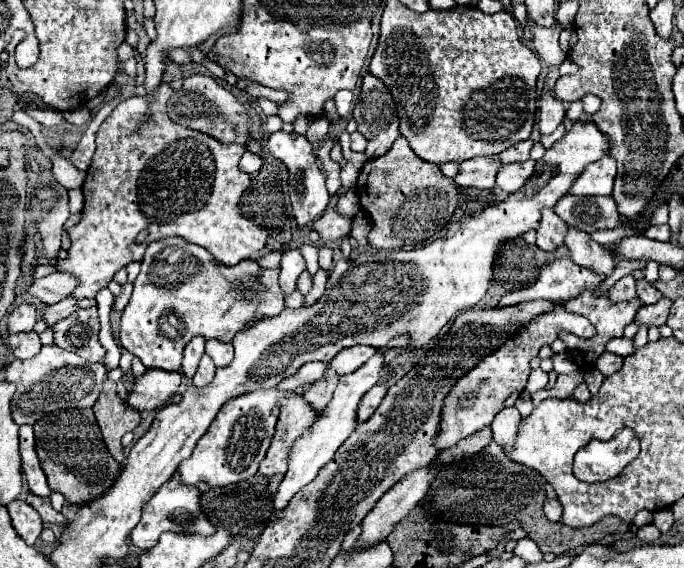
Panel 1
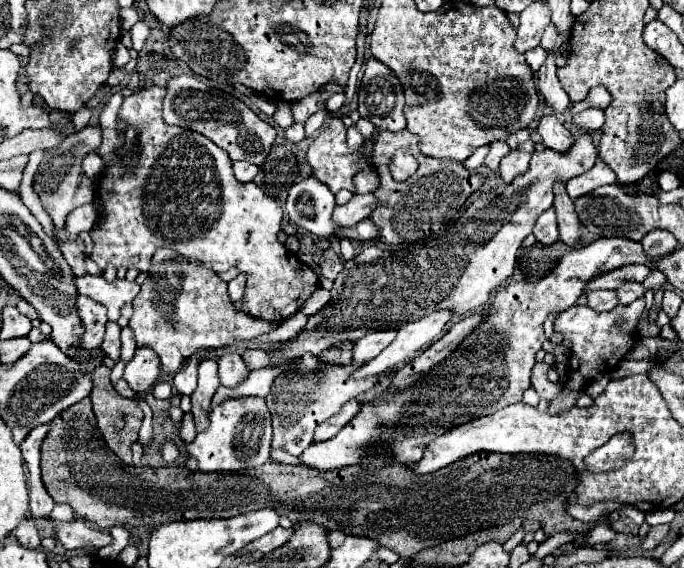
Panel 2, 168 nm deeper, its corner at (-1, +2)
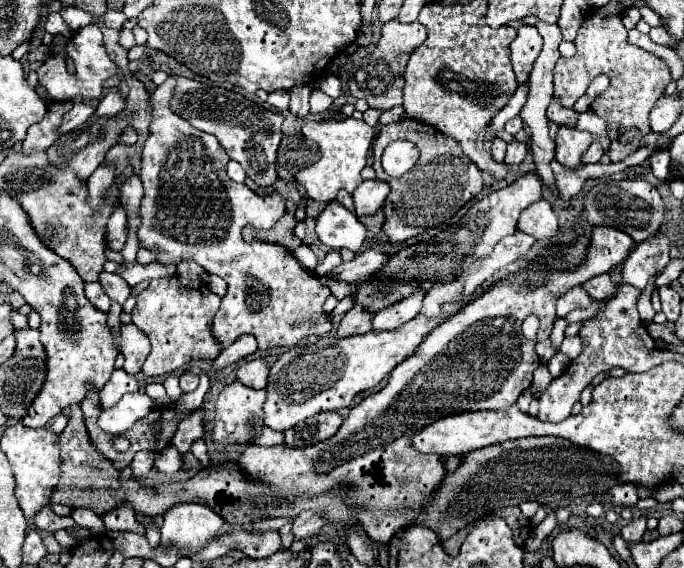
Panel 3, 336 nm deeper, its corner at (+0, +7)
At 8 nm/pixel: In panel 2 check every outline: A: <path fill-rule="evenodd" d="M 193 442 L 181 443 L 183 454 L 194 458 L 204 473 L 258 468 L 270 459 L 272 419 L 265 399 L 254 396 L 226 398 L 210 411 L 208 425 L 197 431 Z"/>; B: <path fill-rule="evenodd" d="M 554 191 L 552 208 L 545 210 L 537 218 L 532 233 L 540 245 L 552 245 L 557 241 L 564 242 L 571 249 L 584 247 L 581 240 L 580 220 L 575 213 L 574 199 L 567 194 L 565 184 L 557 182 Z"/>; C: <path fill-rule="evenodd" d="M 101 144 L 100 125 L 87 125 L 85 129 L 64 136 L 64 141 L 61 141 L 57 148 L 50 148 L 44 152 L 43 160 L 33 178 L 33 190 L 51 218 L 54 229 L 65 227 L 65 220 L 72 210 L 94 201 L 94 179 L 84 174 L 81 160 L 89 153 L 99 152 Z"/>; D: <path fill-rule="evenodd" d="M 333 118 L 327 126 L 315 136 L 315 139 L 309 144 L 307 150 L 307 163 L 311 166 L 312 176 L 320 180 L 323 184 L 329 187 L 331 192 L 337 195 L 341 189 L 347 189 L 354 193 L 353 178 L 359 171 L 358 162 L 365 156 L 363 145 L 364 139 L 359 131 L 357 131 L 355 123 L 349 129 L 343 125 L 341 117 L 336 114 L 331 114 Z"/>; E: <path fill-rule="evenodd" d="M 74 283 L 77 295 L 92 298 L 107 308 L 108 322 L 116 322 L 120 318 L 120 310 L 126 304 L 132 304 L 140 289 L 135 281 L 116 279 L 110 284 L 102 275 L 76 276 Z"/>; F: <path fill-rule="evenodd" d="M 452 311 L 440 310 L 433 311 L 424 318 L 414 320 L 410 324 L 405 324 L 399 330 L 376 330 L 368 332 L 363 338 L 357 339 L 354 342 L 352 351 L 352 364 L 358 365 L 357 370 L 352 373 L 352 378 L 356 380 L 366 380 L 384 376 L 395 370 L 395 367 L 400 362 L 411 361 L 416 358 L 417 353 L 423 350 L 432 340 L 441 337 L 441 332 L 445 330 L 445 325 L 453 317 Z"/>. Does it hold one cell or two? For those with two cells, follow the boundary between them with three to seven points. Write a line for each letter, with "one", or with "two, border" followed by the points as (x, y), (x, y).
A: one
B: two, border (552, 207), (555, 212), (557, 233), (560, 240)
C: one
D: two, border (347, 129), (345, 135), (346, 146), (351, 151), (362, 148)
E: one
F: two, border (396, 330), (395, 336), (380, 352), (358, 366)

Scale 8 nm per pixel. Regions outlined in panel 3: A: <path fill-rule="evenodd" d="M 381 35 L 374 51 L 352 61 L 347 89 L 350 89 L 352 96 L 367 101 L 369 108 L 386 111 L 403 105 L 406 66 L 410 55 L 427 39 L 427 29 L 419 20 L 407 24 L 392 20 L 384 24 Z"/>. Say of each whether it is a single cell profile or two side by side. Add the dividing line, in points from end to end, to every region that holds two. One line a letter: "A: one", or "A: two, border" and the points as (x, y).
A: one

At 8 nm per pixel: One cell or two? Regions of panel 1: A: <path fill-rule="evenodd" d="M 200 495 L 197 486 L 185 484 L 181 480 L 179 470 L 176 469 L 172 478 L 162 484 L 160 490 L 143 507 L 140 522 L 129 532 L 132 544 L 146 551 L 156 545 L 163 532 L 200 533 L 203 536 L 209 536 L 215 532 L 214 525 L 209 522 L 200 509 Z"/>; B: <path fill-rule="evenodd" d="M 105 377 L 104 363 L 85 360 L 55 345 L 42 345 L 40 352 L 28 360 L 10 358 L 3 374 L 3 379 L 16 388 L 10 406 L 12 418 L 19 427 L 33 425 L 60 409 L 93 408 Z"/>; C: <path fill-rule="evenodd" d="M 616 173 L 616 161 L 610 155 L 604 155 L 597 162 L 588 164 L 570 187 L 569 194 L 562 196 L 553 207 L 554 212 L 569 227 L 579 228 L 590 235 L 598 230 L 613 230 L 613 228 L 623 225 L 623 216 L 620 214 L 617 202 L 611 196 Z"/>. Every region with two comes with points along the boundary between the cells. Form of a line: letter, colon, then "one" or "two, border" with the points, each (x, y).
A: one
B: one
C: two, border (569, 194), (590, 195), (610, 195)

